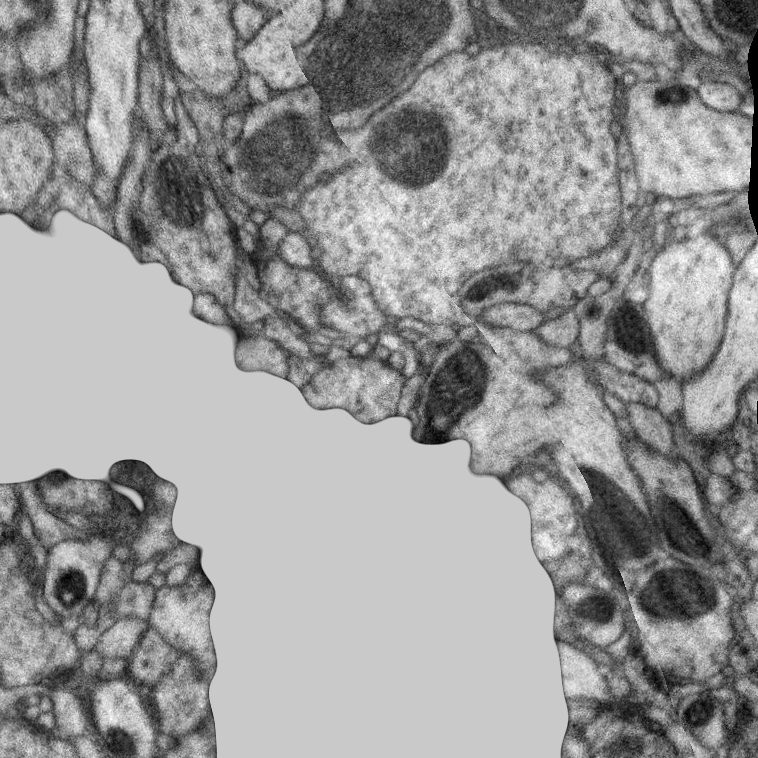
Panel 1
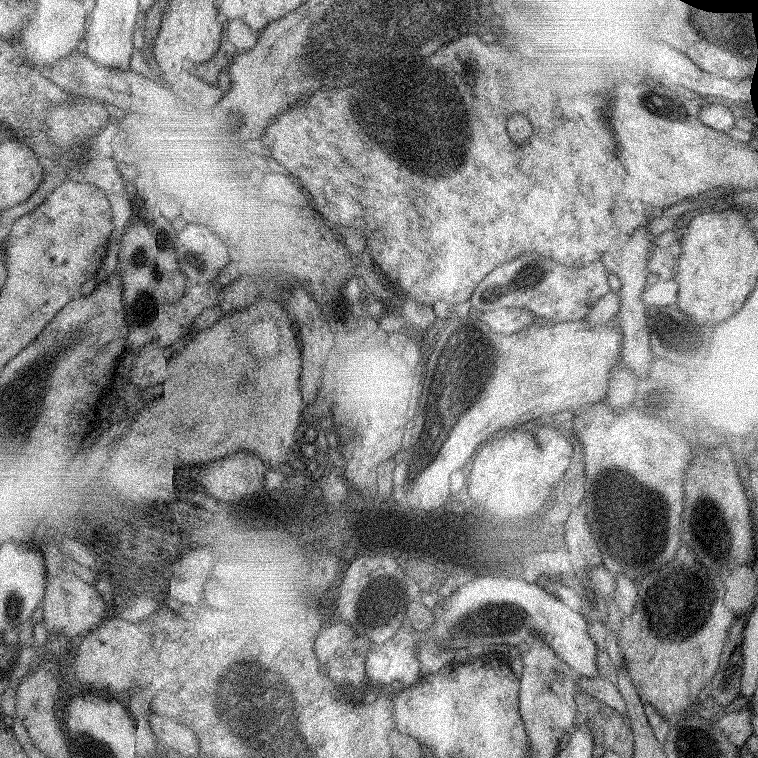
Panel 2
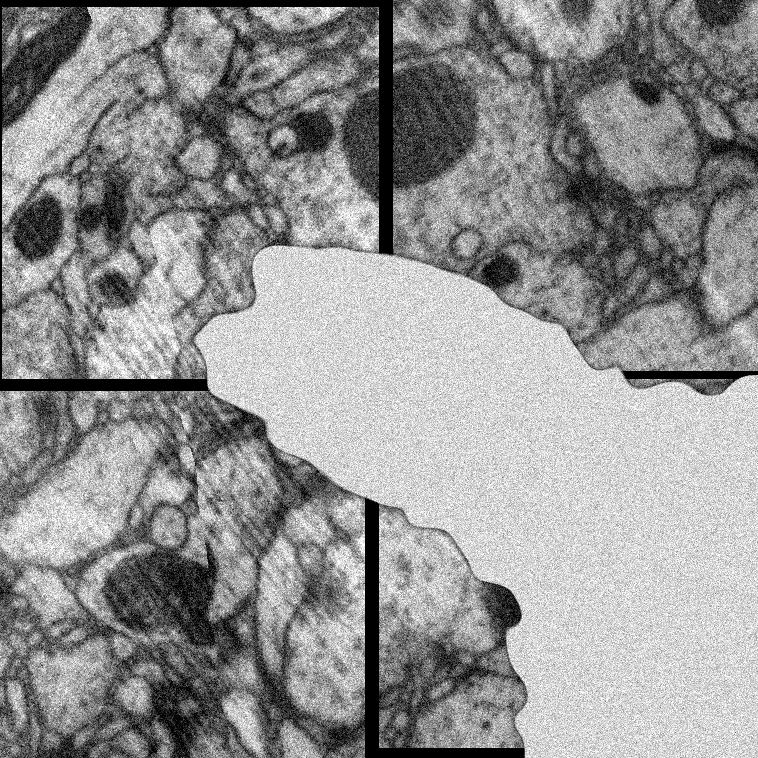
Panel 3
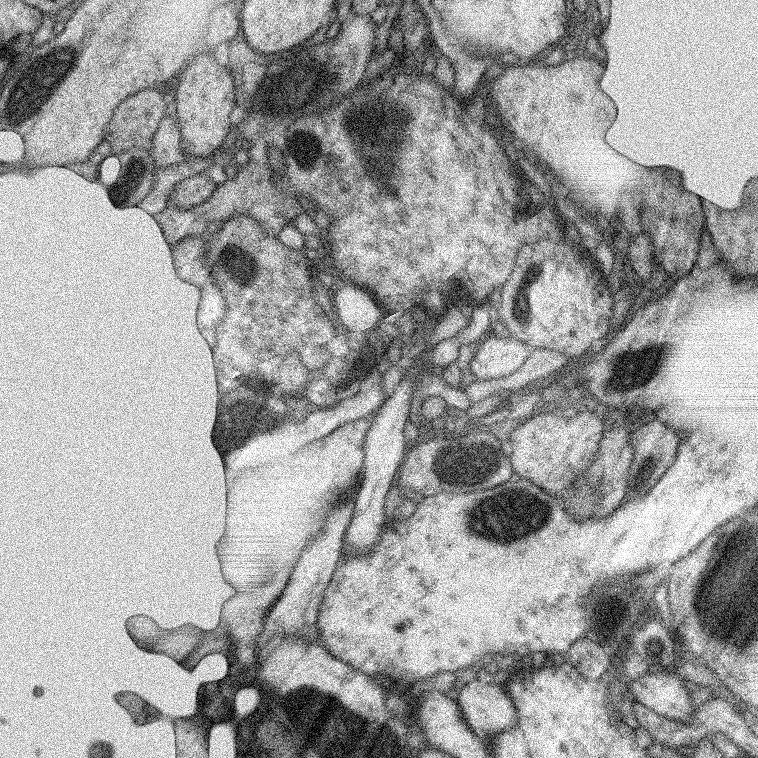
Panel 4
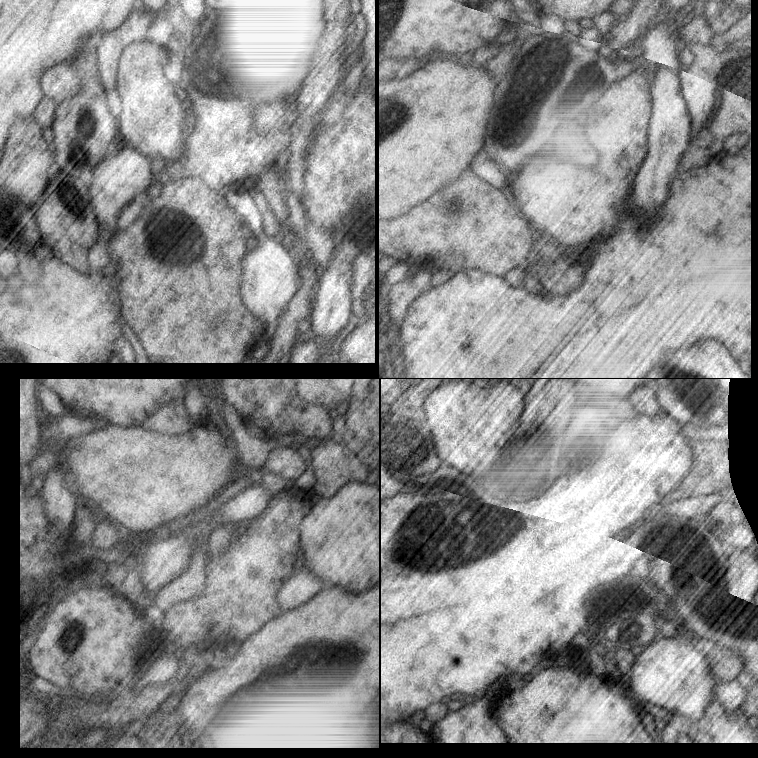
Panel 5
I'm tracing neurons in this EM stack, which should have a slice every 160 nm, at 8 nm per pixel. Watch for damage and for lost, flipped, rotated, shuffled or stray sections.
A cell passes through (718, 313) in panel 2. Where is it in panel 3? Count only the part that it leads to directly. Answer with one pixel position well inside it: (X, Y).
(746, 245)

